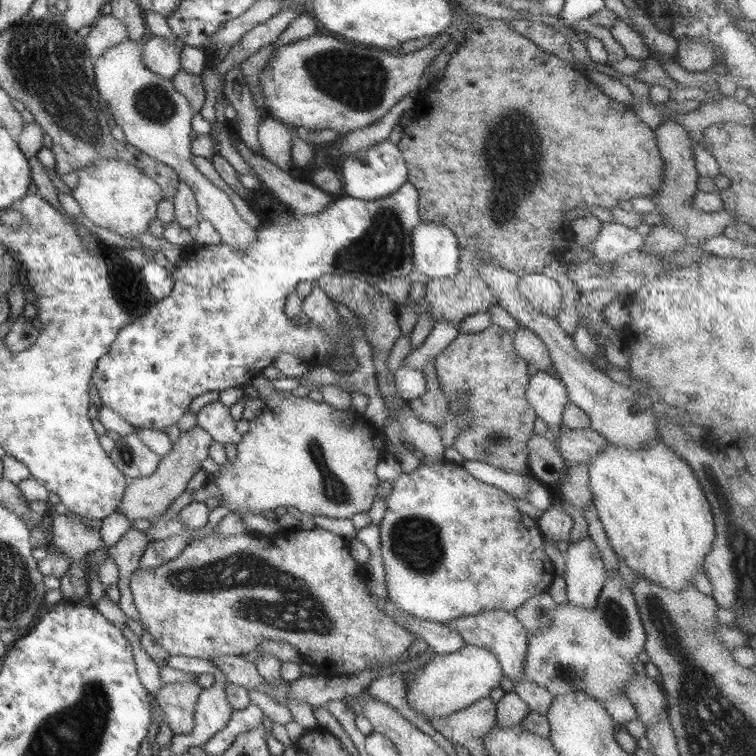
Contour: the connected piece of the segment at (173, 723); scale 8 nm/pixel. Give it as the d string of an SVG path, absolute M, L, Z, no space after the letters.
M194 679L162 685L156 692L157 703L174 735L193 731L196 703L201 692L201 686Z

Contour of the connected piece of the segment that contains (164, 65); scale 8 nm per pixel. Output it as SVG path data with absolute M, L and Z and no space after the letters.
M148 36L143 43L142 62L152 72L172 79L181 69L181 52L164 37Z

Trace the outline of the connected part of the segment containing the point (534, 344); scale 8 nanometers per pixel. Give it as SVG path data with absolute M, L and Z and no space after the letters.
M519 324L517 330L512 332L514 337L514 348L518 355L539 369L539 372L547 373L548 368L552 366L550 354L544 345L544 341L538 338L529 328Z

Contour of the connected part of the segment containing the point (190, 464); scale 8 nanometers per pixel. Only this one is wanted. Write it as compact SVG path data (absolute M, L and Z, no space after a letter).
M198 426L182 433L180 439L172 445L171 451L160 457L158 468L152 476L129 480L117 510L126 516L130 523L140 518L153 522L162 517L168 507L184 493L192 476L202 468L202 462L209 456L212 441L214 440L210 434Z

